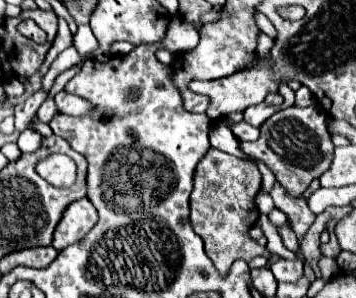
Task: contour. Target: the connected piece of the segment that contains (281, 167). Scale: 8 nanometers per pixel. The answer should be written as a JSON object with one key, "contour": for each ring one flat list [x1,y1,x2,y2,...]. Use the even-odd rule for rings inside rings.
{"contour":[[289,108,279,110,261,124,261,136,255,142,239,142,241,150,257,160,261,160,293,196,301,196,313,178,319,178,329,160,333,160,333,142,325,126,325,114,319,110]]}

